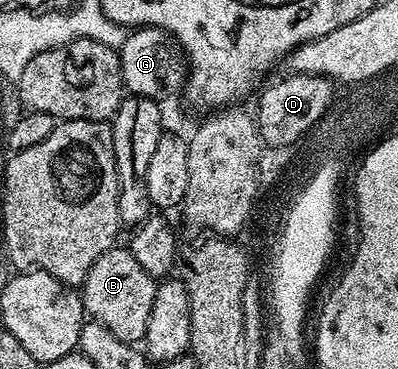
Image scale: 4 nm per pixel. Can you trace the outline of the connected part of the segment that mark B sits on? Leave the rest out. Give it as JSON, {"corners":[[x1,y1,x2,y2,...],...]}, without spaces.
{"corners":[[127,246,112,247,106,253,102,253,102,257,98,257,98,261,94,261,94,265,88,271,88,276,84,278,82,298,87,318,106,325,106,329,110,329,110,333,114,333,114,337,133,345,139,344,146,333,146,321,150,321,150,309,154,305,156,284,157,280,152,279,150,273,146,273,146,269,142,269,142,265,138,265,138,261,134,261]]}

